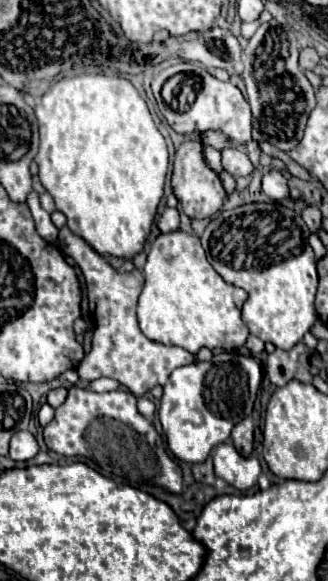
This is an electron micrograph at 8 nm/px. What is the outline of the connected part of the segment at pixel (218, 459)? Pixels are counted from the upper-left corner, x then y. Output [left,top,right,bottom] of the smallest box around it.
[212,444,260,490]

